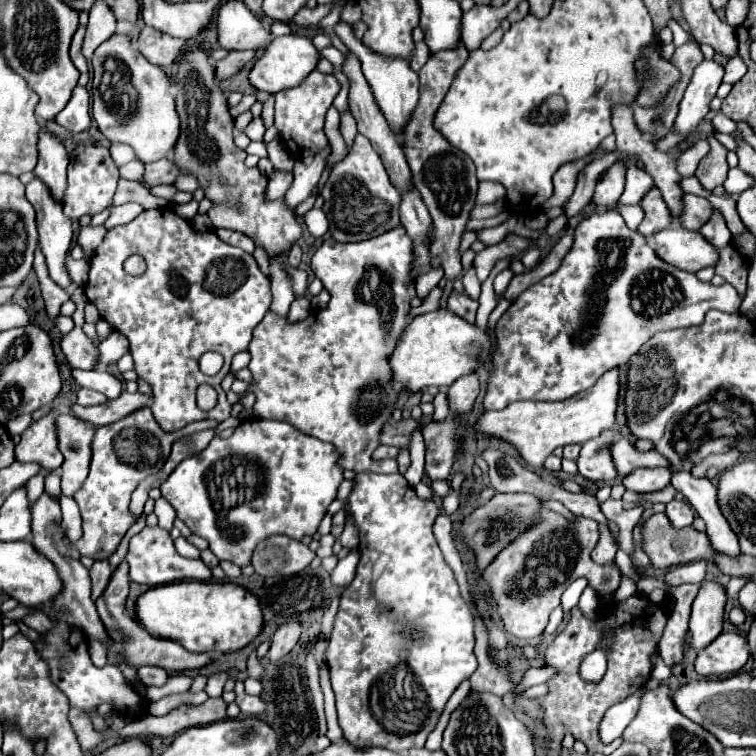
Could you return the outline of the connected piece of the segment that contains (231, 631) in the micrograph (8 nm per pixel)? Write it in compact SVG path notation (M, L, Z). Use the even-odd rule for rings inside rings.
M177 582L147 590L135 604L137 620L155 638L175 640L191 652L233 652L247 646L263 626L263 614L255 596L235 584Z

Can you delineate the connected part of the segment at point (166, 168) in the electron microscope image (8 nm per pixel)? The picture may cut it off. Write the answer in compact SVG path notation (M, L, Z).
M163 160L155 164L145 164L145 174L141 182L147 188L153 188L159 184L173 184L177 176L179 176L179 170L175 170L175 164L171 160Z

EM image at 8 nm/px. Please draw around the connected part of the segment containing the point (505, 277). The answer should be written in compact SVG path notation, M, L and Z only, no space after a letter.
M503 270L501 274L497 274L497 278L495 278L495 282L493 282L493 286L495 286L495 296L503 296L503 292L507 290L507 286L509 286L509 282L511 282L511 278L513 278L513 272L511 272L511 270Z

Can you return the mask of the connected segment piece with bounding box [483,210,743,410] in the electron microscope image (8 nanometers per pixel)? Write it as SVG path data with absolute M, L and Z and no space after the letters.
M607 210L605 214L595 214L593 220L583 220L579 226L577 226L577 234L575 234L575 242L573 242L573 248L567 252L567 256L561 260L561 266L545 276L543 280L539 280L537 284L529 286L527 290L523 290L517 300L505 310L505 314L501 316L501 320L497 322L497 328L495 328L495 350L493 350L493 356L491 356L491 376L487 378L487 394L483 398L483 404L485 404L485 410L501 410L505 408L507 404L511 402L517 402L517 400L565 400L565 398L571 398L579 392L585 392L589 390L607 370L611 368L617 368L617 366L625 366L625 362L629 360L631 354L635 354L639 350L639 346L643 346L643 342L647 342L647 338L651 338L651 334L659 332L659 330L675 330L675 328L689 328L689 326L697 326L703 322L703 316L707 314L707 310L723 310L723 312L739 312L739 306L741 306L743 298L737 294L737 290L731 286L731 284L723 284L723 286L711 286L709 282L703 284L695 278L695 274L689 274L689 272L683 272L683 270L677 270L675 266L663 262L655 250L647 244L647 240L629 230L623 222L623 218L613 212L613 210Z

